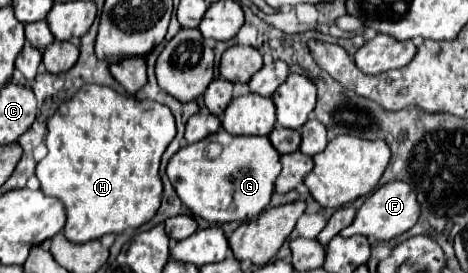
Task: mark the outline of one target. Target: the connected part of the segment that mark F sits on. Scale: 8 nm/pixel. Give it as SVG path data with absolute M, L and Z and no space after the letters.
M390 181L390 183L380 185L364 201L364 205L356 211L354 223L350 223L350 227L344 227L340 231L340 235L342 237L364 235L364 237L374 237L378 241L390 241L390 239L402 235L404 231L408 231L410 227L414 227L418 217L420 217L420 203L416 201L414 191L404 181Z

